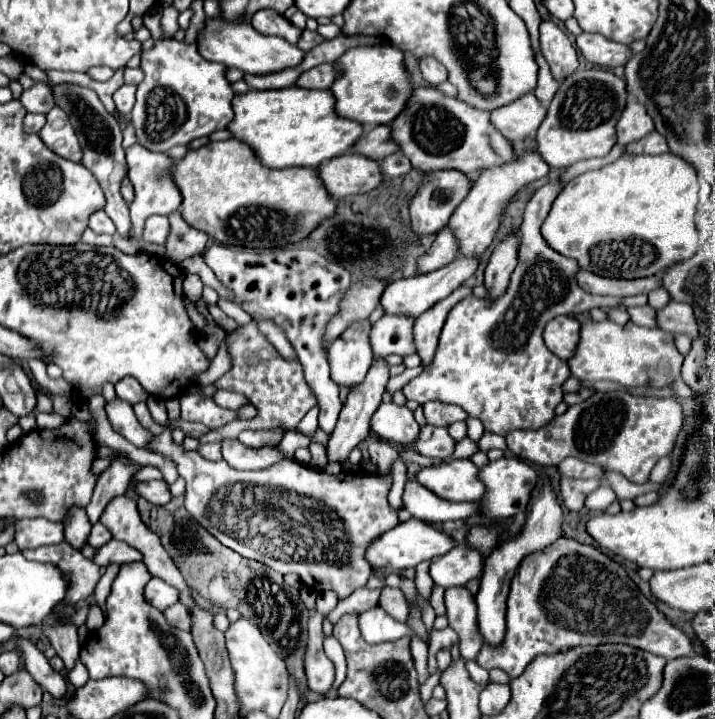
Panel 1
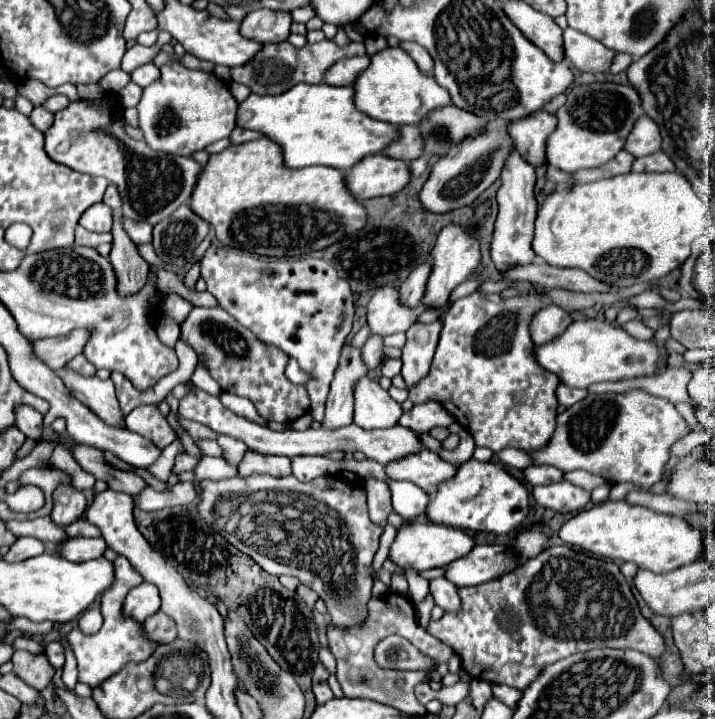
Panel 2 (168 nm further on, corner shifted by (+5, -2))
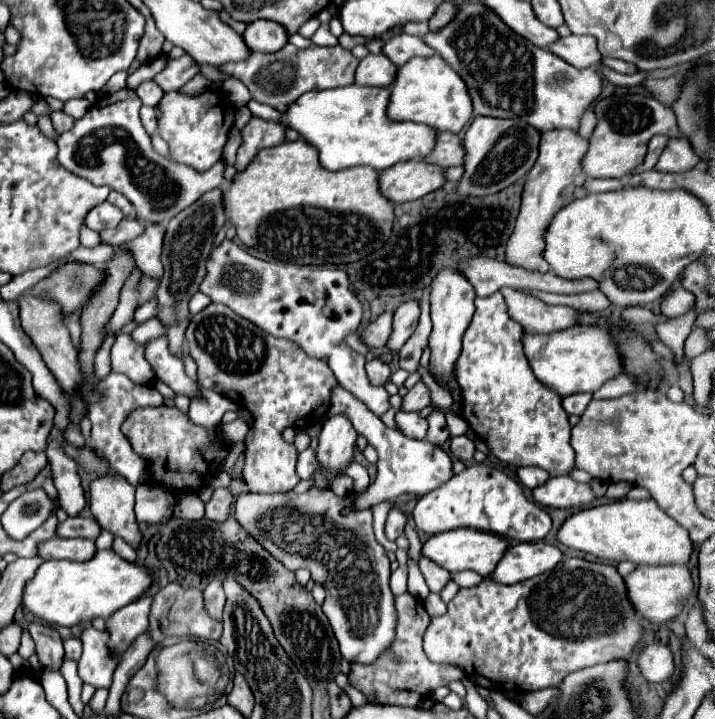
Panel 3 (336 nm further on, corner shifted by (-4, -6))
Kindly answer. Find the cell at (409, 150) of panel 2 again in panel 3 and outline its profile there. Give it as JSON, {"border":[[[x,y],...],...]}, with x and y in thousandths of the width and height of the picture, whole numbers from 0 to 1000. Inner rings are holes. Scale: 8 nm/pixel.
{"border":[[[613,184],[604,214],[593,217],[590,223],[596,223],[599,228],[610,228],[615,234],[629,234],[629,231],[643,231],[646,220],[649,220],[649,206],[641,189],[632,184]]]}

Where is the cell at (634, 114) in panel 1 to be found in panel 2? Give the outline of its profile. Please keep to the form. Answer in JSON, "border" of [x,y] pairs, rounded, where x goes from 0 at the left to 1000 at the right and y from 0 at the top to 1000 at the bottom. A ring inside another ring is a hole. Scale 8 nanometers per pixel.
{"border":[[[899,161],[888,172],[883,192],[877,192],[874,209],[883,209],[883,214],[888,214],[888,217],[905,217],[905,214],[924,211],[924,197],[927,197],[927,192],[924,192],[919,170]]]}

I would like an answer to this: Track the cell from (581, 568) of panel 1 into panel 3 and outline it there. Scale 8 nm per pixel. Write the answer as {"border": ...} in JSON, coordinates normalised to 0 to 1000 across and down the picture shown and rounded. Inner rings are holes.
{"border":[[[789,776],[778,793],[716,815],[677,807],[669,815],[643,818],[627,840],[632,851],[604,860],[593,885],[593,907],[604,921],[643,926],[666,954],[697,962],[747,962],[780,954],[792,937],[820,926],[876,918],[895,904],[901,885],[895,854],[878,837],[878,818],[864,793],[853,784],[831,784],[811,776]]]}

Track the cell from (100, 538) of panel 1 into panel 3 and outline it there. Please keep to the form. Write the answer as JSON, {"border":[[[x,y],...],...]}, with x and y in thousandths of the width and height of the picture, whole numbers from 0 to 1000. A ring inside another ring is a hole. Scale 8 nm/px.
{"border":[[[92,720],[87,729],[81,729],[81,745],[87,748],[126,748],[134,751],[140,745],[140,732],[131,720]]]}

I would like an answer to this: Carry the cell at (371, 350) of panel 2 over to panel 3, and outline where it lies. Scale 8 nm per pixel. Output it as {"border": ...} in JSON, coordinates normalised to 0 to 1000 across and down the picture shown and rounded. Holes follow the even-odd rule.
{"border":[[[529,498],[512,503],[512,517],[515,517],[515,526],[520,534],[537,534],[543,526],[545,526],[545,509],[531,503]]]}

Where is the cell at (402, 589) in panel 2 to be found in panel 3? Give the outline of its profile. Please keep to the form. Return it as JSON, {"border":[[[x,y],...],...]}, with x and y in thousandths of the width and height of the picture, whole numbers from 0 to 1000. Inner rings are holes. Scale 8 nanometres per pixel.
{"border":[[[548,704],[548,709],[543,712],[543,720],[540,720],[540,732],[537,732],[540,748],[551,754],[559,743],[565,743],[565,732],[568,732],[568,715]]]}

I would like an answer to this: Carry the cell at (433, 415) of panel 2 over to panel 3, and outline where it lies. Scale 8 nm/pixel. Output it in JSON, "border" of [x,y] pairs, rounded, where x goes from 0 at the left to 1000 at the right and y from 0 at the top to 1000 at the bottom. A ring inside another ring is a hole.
{"border":[[[557,573],[554,587],[559,592],[559,601],[565,601],[573,609],[590,612],[596,606],[599,587],[596,587],[596,581],[587,579],[587,573]]]}

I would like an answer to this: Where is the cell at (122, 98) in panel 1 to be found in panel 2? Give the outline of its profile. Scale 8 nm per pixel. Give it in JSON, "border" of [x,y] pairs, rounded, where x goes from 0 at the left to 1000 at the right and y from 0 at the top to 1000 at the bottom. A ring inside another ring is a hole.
{"border":[[[180,114],[180,117],[166,128],[166,139],[169,139],[172,150],[192,147],[194,139],[197,139],[197,131],[200,131],[200,122],[197,122],[197,120],[189,120],[186,114]]]}

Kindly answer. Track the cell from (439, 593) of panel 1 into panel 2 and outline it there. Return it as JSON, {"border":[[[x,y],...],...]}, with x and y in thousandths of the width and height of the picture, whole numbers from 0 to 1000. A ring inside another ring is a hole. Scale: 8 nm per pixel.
{"border":[[[575,790],[566,793],[566,801],[569,801],[569,809],[572,809],[572,826],[569,829],[578,834],[578,840],[586,840],[600,826],[597,807],[589,804],[583,793],[575,793]]]}

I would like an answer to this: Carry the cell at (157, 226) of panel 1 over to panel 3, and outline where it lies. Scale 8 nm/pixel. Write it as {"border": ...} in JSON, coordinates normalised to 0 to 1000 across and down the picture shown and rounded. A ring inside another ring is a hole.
{"border":[[[173,303],[162,317],[143,320],[140,328],[143,328],[145,339],[165,342],[165,339],[173,339],[179,334],[193,331],[199,323],[201,323],[201,312],[199,309],[193,309],[190,303]]]}

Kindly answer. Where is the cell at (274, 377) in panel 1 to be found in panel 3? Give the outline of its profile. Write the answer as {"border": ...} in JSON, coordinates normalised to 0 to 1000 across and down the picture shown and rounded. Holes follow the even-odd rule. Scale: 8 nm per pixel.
{"border":[[[294,423],[283,434],[277,434],[260,459],[263,487],[277,509],[277,534],[288,542],[299,542],[324,559],[336,562],[338,567],[350,570],[355,579],[355,592],[344,604],[344,631],[341,631],[341,670],[350,684],[364,687],[383,687],[383,684],[403,684],[417,670],[420,662],[414,659],[417,627],[411,618],[401,616],[392,609],[392,601],[403,592],[425,595],[439,592],[450,584],[450,579],[462,567],[462,540],[470,534],[464,515],[453,501],[431,498],[411,476],[392,473],[378,467],[375,462],[352,453],[344,442],[336,442],[313,423]]]}

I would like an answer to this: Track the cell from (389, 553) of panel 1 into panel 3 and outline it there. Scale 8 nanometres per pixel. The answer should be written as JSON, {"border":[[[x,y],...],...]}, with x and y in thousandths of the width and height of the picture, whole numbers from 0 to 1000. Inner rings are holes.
{"border":[[[641,734],[641,737],[601,745],[590,757],[590,773],[601,776],[604,782],[610,782],[613,787],[618,787],[621,793],[627,793],[632,798],[643,796],[643,793],[663,793],[671,801],[683,801],[691,793],[691,787],[697,784],[697,779],[702,776],[708,762],[710,762],[708,748],[699,748],[699,745],[685,743],[685,740],[660,737],[660,734]]]}

